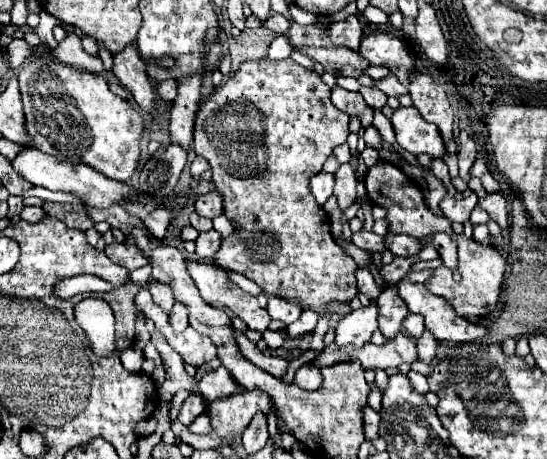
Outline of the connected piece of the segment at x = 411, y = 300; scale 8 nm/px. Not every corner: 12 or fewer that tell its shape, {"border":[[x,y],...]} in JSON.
{"border":[[407,276],[397,288],[437,340],[483,340],[485,326],[459,318],[443,298]]}

